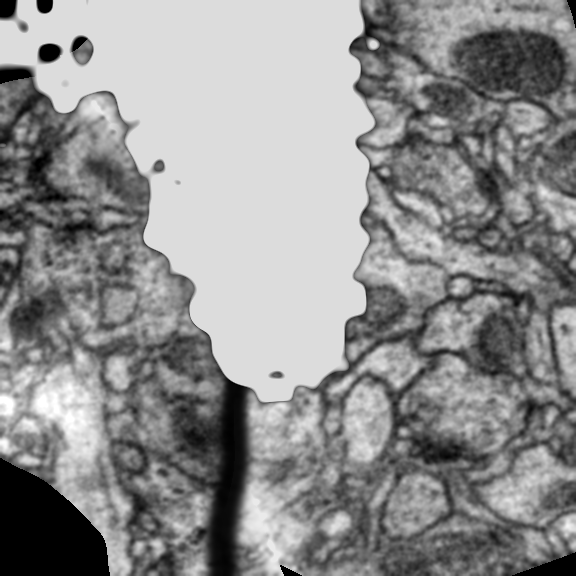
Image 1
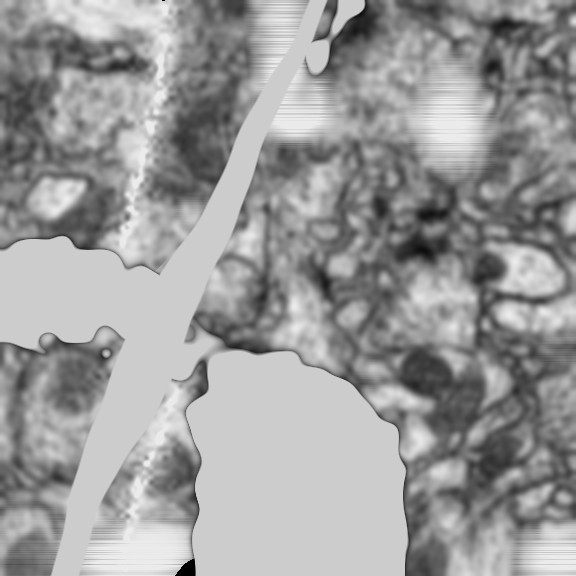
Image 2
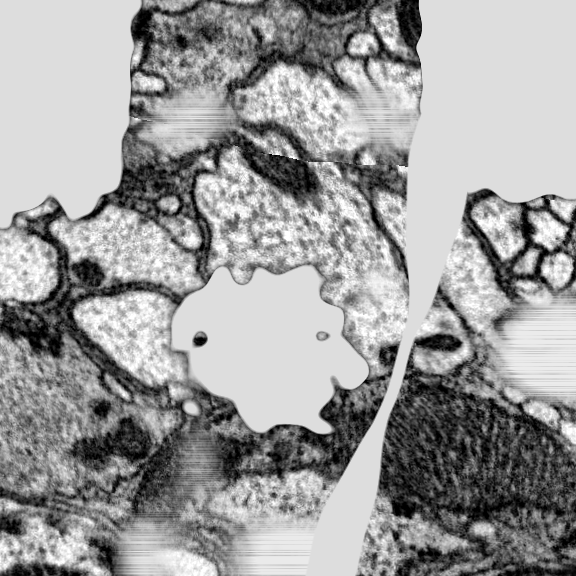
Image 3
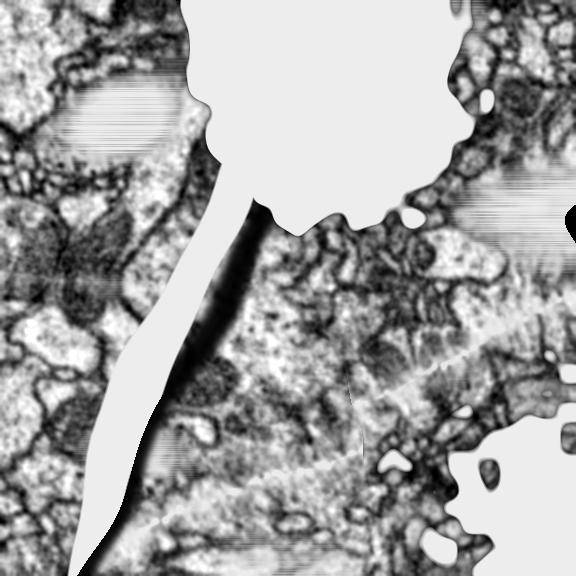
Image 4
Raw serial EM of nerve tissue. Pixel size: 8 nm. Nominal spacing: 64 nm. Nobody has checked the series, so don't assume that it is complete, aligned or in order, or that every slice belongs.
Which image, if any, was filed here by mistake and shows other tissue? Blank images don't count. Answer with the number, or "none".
3

